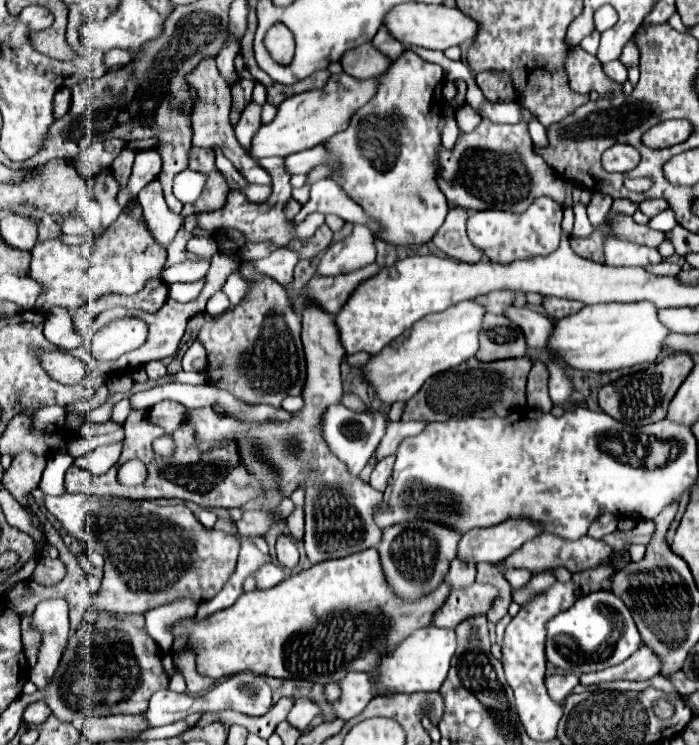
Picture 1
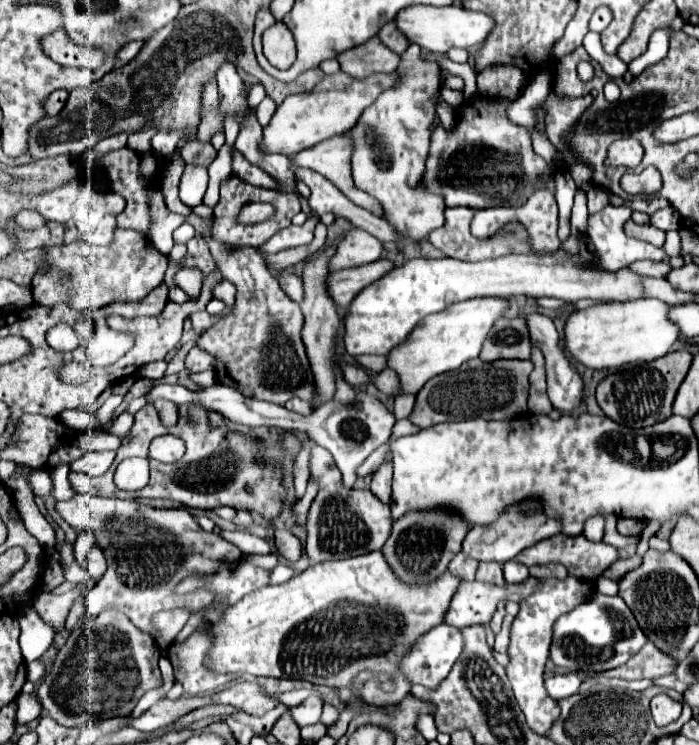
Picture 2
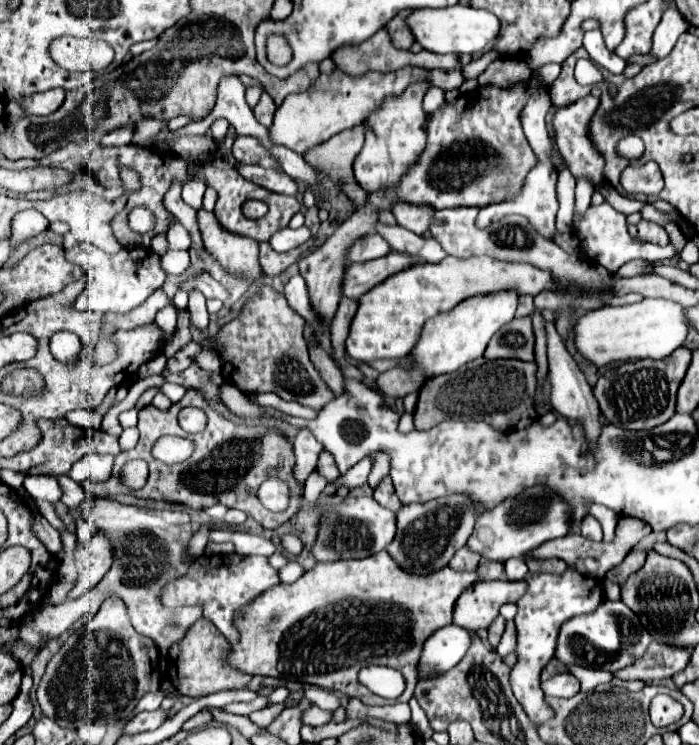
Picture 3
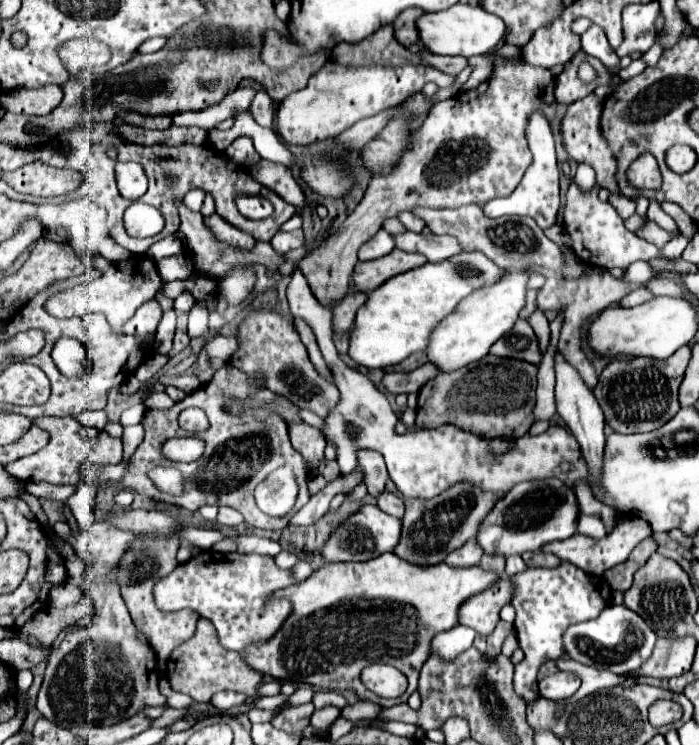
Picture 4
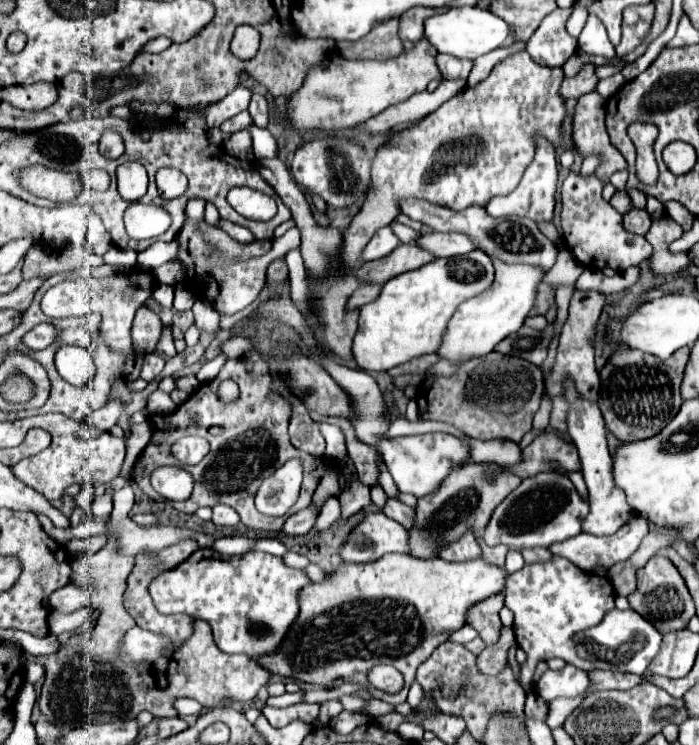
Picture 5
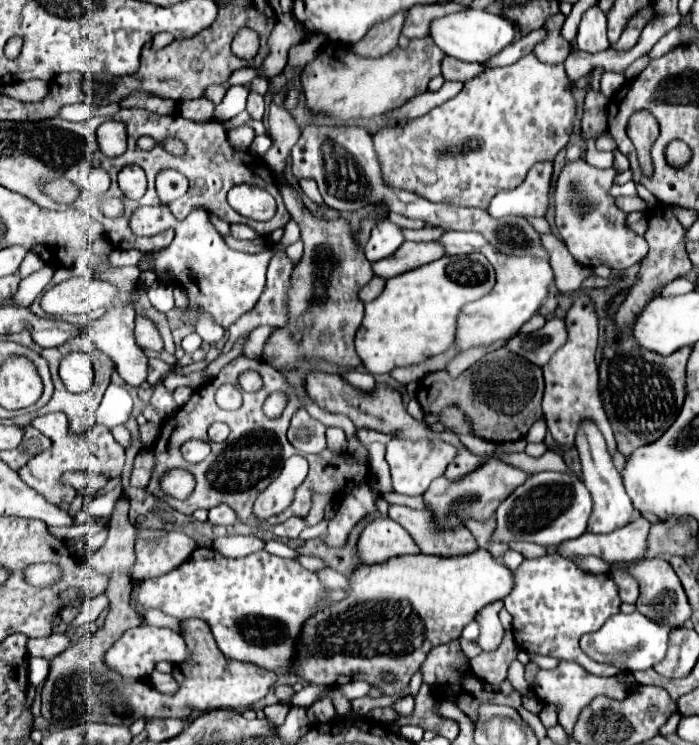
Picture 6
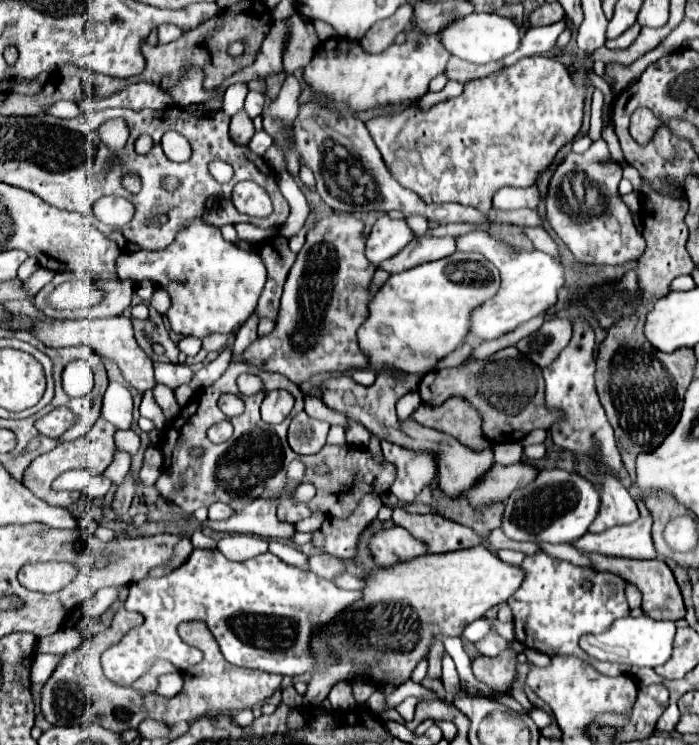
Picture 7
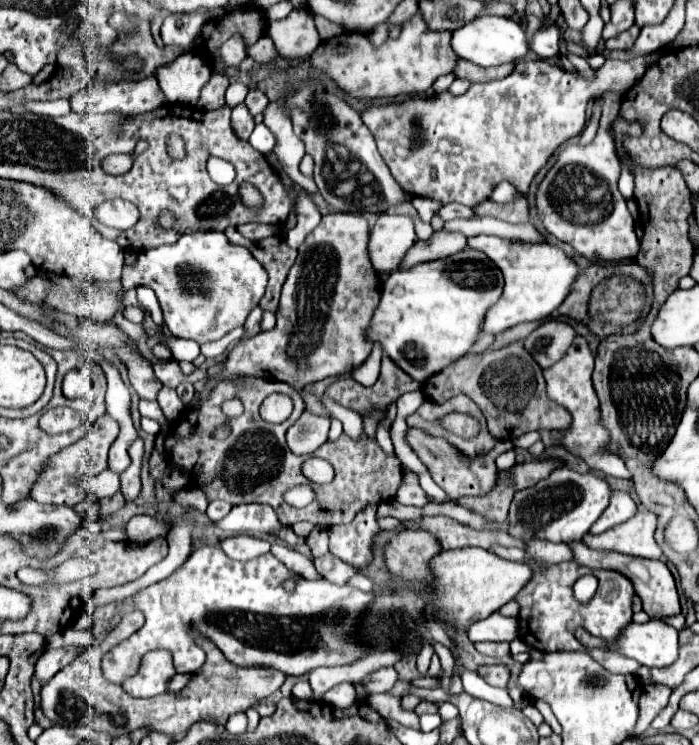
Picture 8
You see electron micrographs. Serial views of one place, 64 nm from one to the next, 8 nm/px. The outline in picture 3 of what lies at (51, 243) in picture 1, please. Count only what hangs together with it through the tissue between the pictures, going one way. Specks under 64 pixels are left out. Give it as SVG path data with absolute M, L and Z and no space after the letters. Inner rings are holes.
M78 244L74 248L66 248L64 256L72 264L78 264L88 276L84 290L74 300L74 308L82 312L128 312L140 306L154 290L158 290L167 277L161 268L160 256L152 248L122 246L120 252L108 256L90 244Z

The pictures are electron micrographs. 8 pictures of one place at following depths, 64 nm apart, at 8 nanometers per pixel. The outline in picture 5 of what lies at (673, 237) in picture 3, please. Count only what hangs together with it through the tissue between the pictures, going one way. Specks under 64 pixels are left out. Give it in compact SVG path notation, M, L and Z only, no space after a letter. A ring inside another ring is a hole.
M648 196L646 212L650 214L650 218L652 218L652 220L662 220L662 216L664 216L664 206L662 206L662 202L658 202L656 198Z

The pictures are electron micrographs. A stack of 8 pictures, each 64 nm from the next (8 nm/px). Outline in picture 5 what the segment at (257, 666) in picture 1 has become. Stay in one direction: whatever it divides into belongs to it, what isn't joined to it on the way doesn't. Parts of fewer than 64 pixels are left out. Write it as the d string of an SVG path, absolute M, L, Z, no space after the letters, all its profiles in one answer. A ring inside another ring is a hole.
M386 554L380 560L368 564L340 564L334 572L326 574L324 582L312 582L310 588L302 588L302 596L298 596L298 620L294 620L294 626L290 626L286 640L282 640L280 652L272 652L270 656L256 656L256 662L272 674L316 684L322 688L360 684L364 690L370 688L366 680L368 670L376 664L390 664L404 674L404 690L396 696L384 694L380 690L368 692L372 698L398 706L406 702L408 690L416 680L416 668L432 654L436 646L446 642L452 632L464 626L466 610L472 604L504 590L506 576L508 574L502 568L490 566L482 558L470 562L446 562L442 558L420 560L406 554Z

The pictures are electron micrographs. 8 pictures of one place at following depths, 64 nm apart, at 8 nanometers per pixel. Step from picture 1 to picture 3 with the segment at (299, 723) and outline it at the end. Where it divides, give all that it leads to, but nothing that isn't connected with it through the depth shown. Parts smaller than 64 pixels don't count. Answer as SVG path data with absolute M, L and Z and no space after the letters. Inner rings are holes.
M312 704L310 708L306 708L306 710L302 712L302 722L304 722L304 724L310 724L310 726L322 726L322 724L326 724L326 722L330 722L330 720L332 720L330 712L318 708L316 704Z

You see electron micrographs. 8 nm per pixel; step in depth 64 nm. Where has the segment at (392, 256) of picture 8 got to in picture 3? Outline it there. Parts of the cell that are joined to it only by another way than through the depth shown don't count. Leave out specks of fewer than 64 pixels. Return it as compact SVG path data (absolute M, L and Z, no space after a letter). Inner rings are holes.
M366 234L360 240L356 240L352 244L352 248L348 248L346 260L348 260L348 264L352 264L352 262L368 262L368 260L374 260L374 258L382 258L388 252L390 252L390 246L382 236Z

